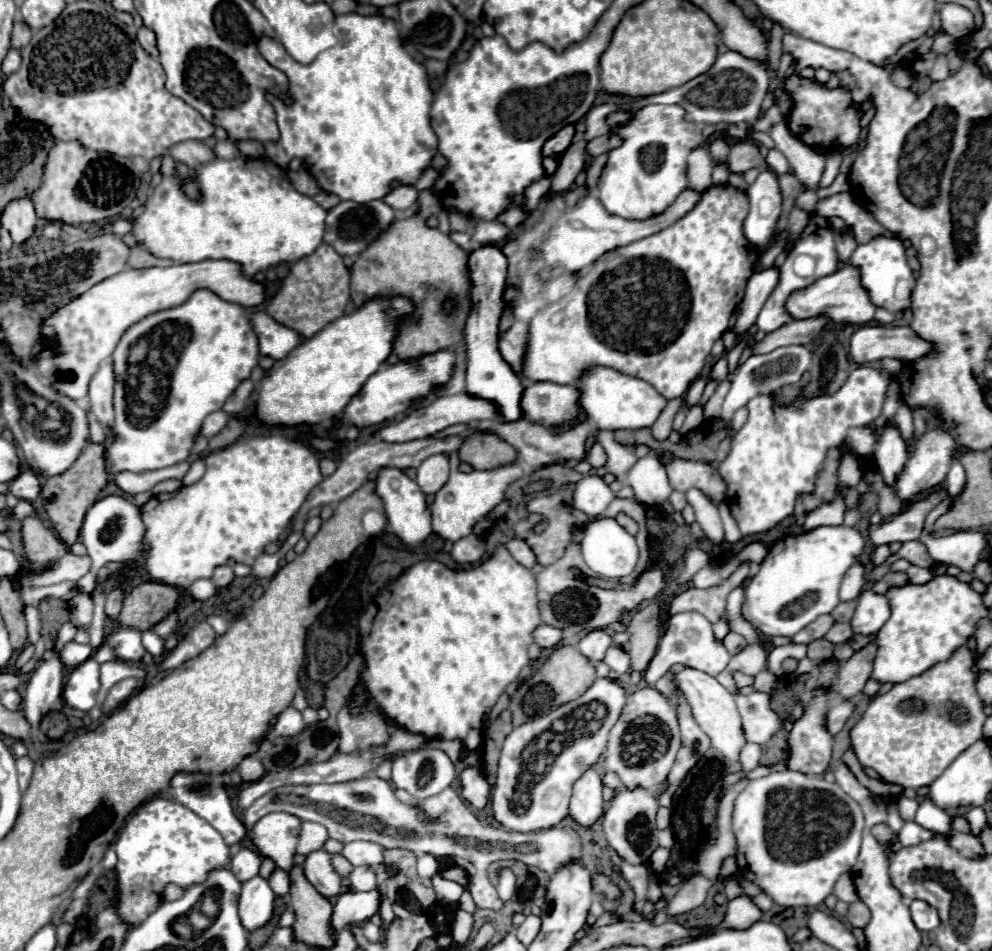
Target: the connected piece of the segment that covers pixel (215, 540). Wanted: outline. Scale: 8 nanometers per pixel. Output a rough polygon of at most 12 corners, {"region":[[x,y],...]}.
{"region":[[276,434],[142,506],[148,580],[252,564],[324,480]]}

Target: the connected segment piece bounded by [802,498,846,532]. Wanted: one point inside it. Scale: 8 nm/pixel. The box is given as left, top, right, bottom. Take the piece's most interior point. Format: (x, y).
(832, 513)

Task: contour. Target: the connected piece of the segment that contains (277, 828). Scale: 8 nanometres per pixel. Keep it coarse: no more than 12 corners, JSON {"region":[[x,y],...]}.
{"region":[[272,812],[252,840],[280,870],[294,868],[302,820]]}

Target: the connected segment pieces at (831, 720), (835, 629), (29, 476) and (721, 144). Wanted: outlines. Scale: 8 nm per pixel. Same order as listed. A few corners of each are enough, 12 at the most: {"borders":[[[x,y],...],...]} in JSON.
{"borders":[[[840,702],[826,712],[826,730],[832,736],[844,728],[854,710]],[[834,624],[824,638],[832,644],[848,642],[850,624]],[[32,470],[10,482],[18,500],[34,500],[40,494],[40,480]],[[722,138],[710,144],[714,164],[724,162],[730,148]]]}

